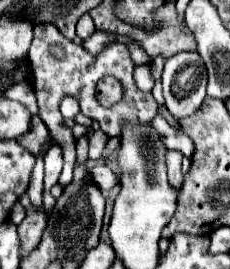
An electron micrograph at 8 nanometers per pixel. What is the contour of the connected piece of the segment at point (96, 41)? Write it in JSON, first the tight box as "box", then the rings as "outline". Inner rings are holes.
{"box":[83,32,117,54],"outline":[[[95,32],[91,38],[87,38],[87,40],[83,42],[83,46],[85,46],[85,48],[89,48],[89,52],[91,52],[91,54],[95,54],[95,52],[99,52],[99,50],[101,50],[101,46],[103,46],[105,42],[113,42],[113,40],[117,40],[117,38],[115,38],[115,36],[111,36],[111,34]]]}

